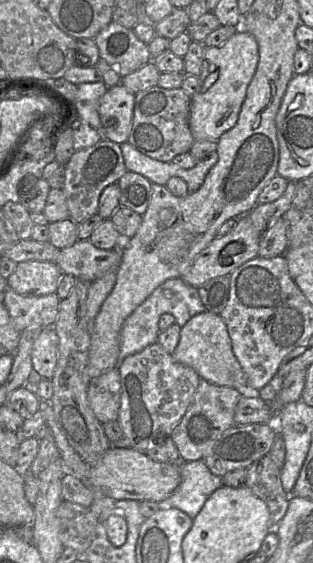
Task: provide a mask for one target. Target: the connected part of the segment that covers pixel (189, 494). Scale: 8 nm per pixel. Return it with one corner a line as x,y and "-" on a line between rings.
203,460
180,461
179,467
181,482
178,488
164,503
158,504
179,509
193,520
206,500
224,484
222,478
214,475

